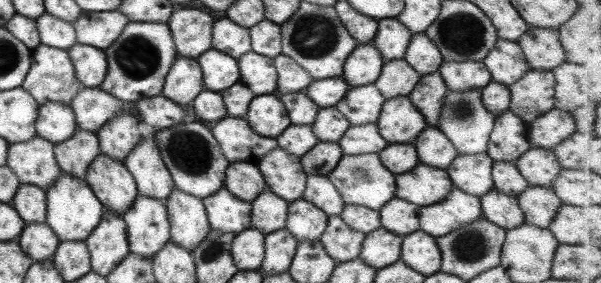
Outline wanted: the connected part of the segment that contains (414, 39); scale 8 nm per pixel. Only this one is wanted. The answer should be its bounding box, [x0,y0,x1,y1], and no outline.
[402,32,442,76]

